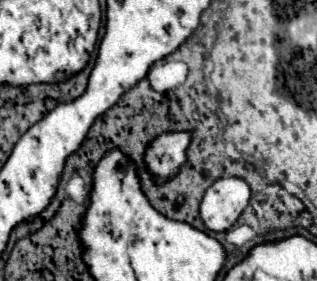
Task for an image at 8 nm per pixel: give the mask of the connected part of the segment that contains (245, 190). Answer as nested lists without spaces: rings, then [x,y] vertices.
[[[220,178],[204,194],[200,204],[200,216],[208,230],[226,232],[240,218],[248,206],[250,188],[240,178]]]

